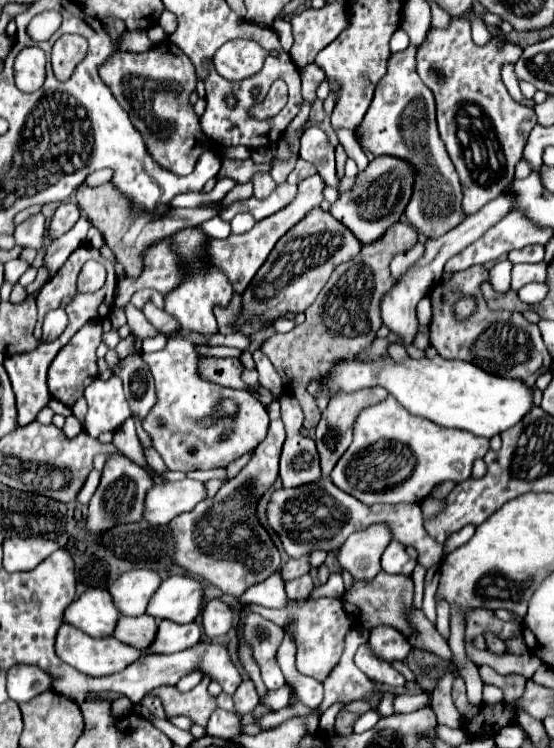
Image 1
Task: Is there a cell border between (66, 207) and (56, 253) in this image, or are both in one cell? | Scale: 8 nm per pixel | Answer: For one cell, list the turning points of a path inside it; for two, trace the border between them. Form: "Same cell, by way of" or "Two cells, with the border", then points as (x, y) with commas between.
Two cells, with the border (51, 240), (59, 238), (59, 236), (63, 236), (65, 232), (71, 230), (82, 213)

